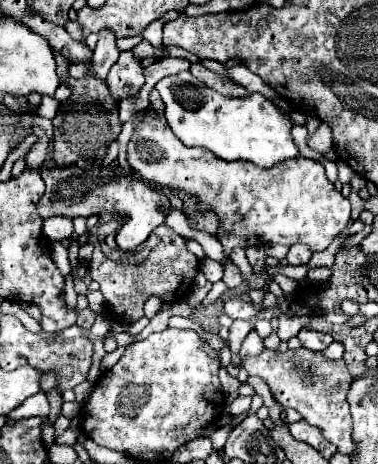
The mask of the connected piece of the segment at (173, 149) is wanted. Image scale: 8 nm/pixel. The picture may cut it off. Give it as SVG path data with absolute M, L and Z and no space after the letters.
M153 109L149 113L141 111L141 115L143 119L127 149L129 165L151 183L179 187L185 193L197 195L201 213L205 209L215 211L223 221L219 241L223 243L227 261L235 245L293 245L295 241L305 241L311 251L325 251L345 229L351 215L349 199L327 181L319 161L299 155L283 165L275 165L275 169L259 169L259 165L251 161L227 163L205 149L183 145Z

